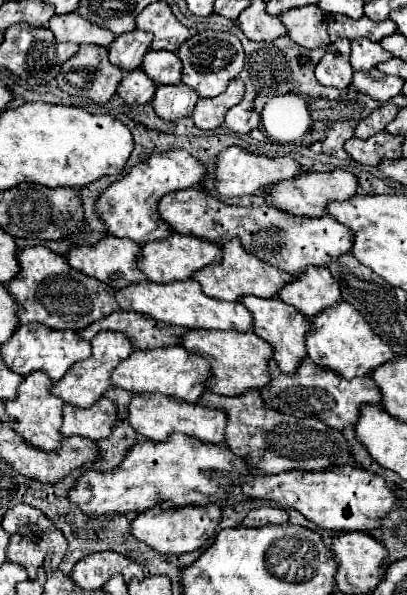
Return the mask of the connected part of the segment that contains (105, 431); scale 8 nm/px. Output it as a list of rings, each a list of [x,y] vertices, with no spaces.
[[[100,398],[98,404],[90,408],[76,408],[64,404],[64,422],[62,434],[64,436],[82,436],[88,440],[102,440],[110,436],[118,418],[116,404],[108,398]]]

